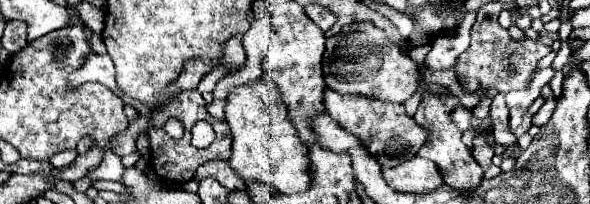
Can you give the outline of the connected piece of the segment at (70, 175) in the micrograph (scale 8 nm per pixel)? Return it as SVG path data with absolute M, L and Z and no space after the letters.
M92 147L86 155L78 155L78 159L70 165L70 167L64 167L64 169L56 169L54 175L58 175L60 179L64 181L78 181L80 177L84 177L88 171L96 169L100 165L100 149Z

